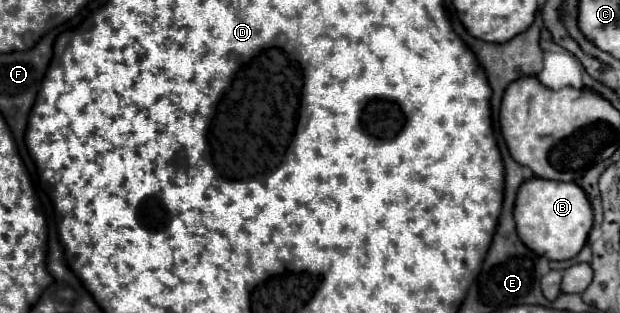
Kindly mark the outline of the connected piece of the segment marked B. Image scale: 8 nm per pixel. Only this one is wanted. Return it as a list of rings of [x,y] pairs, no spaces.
[[[534,177],[520,185],[514,205],[514,221],[516,233],[528,249],[554,261],[566,261],[576,257],[586,245],[594,215],[592,205],[580,185]]]

